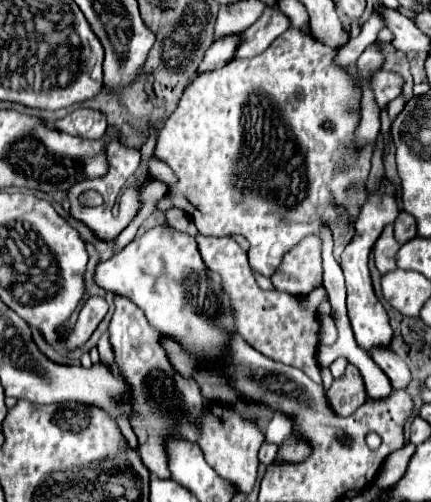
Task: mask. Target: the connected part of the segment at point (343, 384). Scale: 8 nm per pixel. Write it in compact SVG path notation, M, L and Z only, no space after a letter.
M348 365L346 373L332 383L332 387L326 391L326 397L330 397L330 405L334 405L336 413L342 413L342 417L354 413L364 401L364 381L356 365Z

